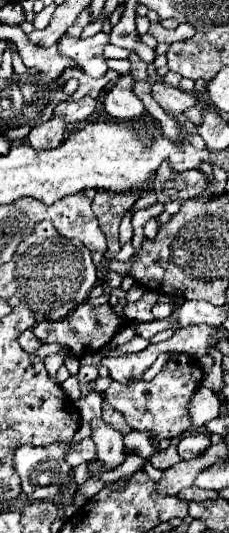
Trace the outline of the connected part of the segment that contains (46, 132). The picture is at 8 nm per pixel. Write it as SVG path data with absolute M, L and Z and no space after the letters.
M54 115L50 121L34 127L28 133L28 143L36 149L54 149L64 141L64 131L66 131L64 117Z

